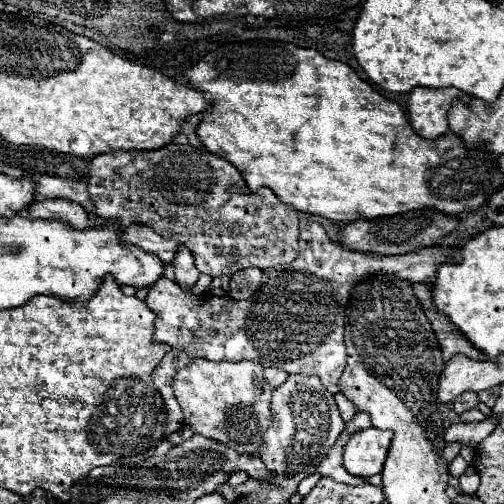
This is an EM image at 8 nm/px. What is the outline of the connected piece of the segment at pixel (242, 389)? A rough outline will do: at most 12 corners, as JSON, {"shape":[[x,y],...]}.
{"shape":[[194,358],[172,380],[184,422],[260,454],[262,364]]}

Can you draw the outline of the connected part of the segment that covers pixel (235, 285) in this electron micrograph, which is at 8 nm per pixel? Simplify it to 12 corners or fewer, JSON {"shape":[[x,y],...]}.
{"shape":[[260,268],[230,276],[230,296],[248,298],[260,282]]}

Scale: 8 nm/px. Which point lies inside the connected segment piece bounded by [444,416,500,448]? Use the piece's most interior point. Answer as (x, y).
(472, 434)

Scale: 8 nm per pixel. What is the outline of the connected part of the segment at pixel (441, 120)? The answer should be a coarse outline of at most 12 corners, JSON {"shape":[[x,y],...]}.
{"shape":[[414,88],[408,118],[416,134],[448,132],[454,100],[468,104],[456,88]]}

